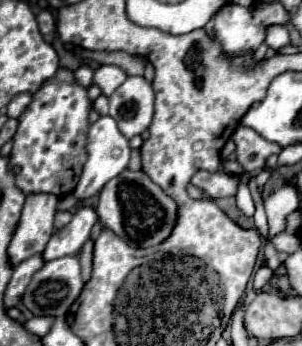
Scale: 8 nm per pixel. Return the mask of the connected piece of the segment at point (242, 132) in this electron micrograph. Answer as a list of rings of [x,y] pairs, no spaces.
[[[238,127],[234,131],[232,139],[236,143],[236,155],[238,155],[238,163],[240,163],[242,171],[262,169],[266,165],[266,159],[272,153],[278,155],[282,151],[280,145],[262,139],[256,131],[252,131],[248,127]]]

